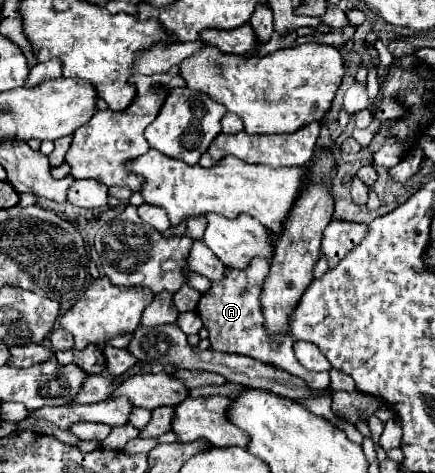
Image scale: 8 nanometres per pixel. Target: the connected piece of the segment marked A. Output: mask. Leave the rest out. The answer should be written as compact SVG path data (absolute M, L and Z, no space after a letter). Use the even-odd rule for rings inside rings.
M253 258L251 266L247 266L247 270L227 268L223 280L211 282L211 288L205 294L201 294L197 314L201 316L203 326L209 330L211 348L219 350L219 352L235 352L235 354L251 356L251 358L261 360L261 362L283 366L283 370L291 372L293 376L303 378L315 390L329 388L329 374L307 372L299 364L299 360L293 354L295 340L291 334L287 334L283 338L281 336L267 338L267 334L263 330L263 314L261 314L261 302L259 302L261 286L263 286L267 272L269 272L269 260L267 258Z

